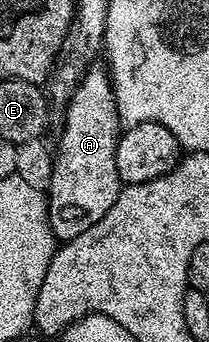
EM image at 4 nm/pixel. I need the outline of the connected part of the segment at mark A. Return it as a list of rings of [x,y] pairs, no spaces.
[[[93,65],[81,77],[69,102],[64,104],[65,124],[61,127],[61,140],[55,147],[51,185],[47,192],[49,228],[58,241],[74,239],[79,233],[91,229],[103,213],[115,205],[122,181],[115,169],[115,149],[119,138],[117,106],[113,85],[104,66]]]

